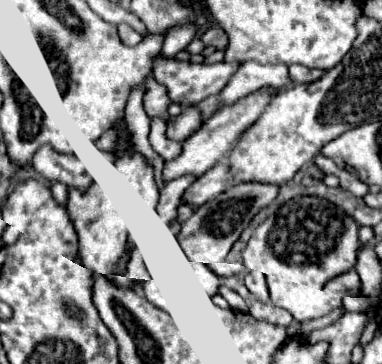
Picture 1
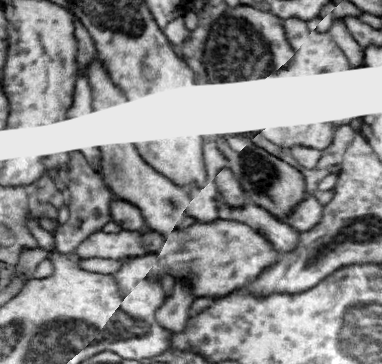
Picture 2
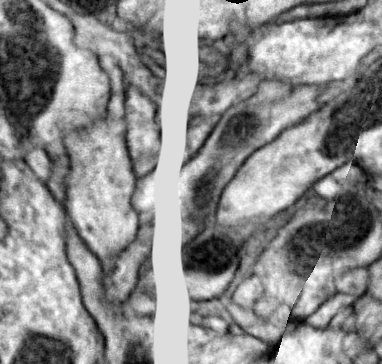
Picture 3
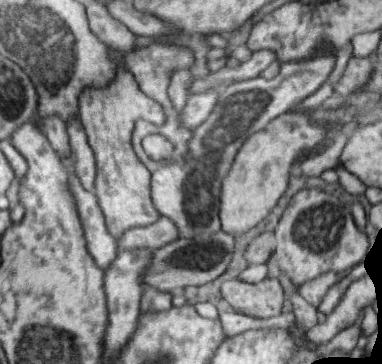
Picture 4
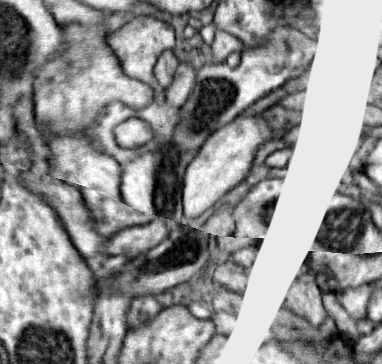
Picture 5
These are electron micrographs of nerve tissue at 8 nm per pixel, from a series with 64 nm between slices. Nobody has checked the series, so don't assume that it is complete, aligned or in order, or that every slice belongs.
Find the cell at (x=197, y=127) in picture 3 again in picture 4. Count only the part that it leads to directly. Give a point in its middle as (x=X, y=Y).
(x=203, y=103)

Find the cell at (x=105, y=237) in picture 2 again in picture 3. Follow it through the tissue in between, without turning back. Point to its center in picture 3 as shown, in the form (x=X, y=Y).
(x=147, y=152)

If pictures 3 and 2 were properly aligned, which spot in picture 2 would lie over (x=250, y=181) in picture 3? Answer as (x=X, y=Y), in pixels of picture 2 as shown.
(x=169, y=156)

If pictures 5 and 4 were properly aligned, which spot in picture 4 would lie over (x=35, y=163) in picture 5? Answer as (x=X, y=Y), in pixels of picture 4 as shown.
(x=86, y=170)

